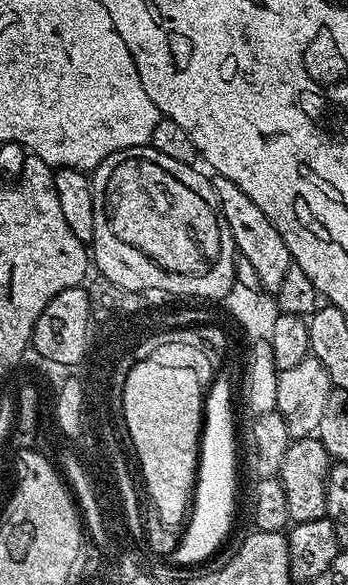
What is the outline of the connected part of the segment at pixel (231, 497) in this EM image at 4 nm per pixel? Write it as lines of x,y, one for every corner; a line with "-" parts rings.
225,372
218,373
209,384
205,399
203,402
203,419
202,419
202,431
201,431
201,441
199,443
198,449
198,465
197,465
197,481
194,483
194,495
191,499
191,509
184,526
183,536
181,538
181,543
183,546
177,548
174,553
171,555
172,561
176,561
177,563
183,566
191,566
193,564
199,564
205,561
207,558
211,557
219,548
219,546
223,542
223,537
226,536
229,526
233,520
233,516
235,514
235,494
237,492
237,452
239,444
237,446
235,442
235,418
233,416
233,390
231,388
231,380
225,375

